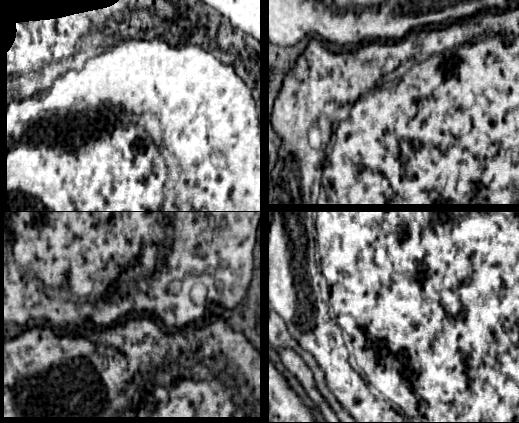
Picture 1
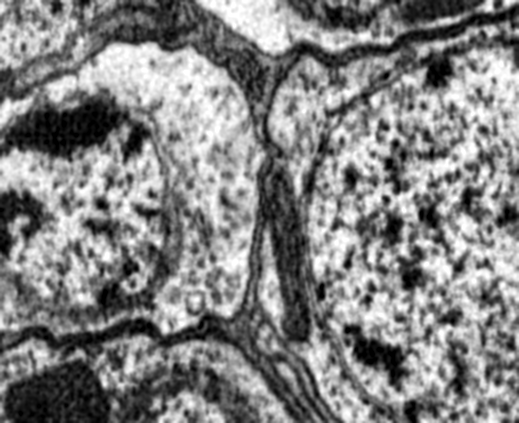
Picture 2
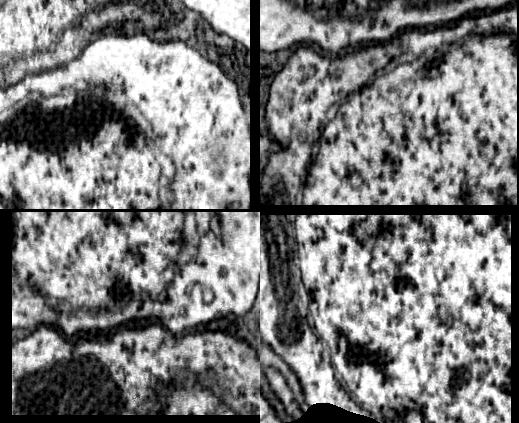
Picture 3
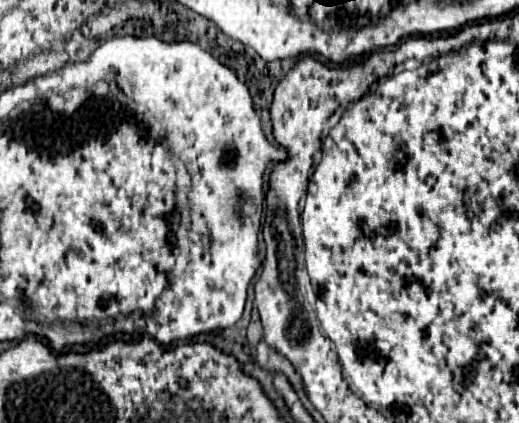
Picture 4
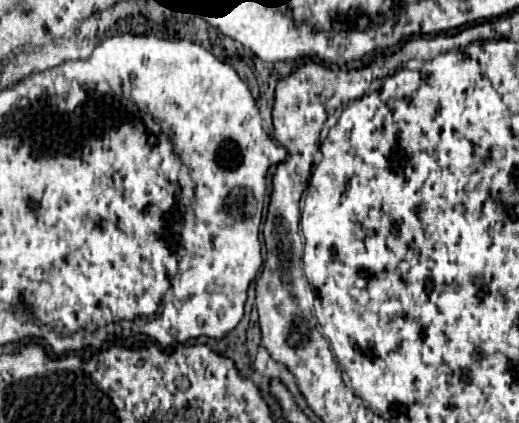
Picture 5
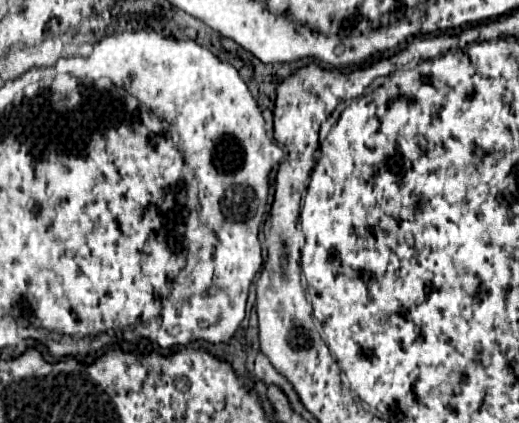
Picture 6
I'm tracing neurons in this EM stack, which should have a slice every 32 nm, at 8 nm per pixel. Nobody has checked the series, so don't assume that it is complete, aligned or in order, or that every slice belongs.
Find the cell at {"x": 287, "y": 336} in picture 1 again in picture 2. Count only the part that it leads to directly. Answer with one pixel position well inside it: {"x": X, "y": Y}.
{"x": 269, "y": 345}

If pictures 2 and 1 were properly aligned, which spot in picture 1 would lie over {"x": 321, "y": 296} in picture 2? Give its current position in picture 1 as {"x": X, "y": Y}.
{"x": 330, "y": 294}

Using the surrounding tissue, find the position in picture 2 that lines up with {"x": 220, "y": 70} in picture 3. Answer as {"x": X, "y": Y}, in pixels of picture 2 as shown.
{"x": 230, "y": 73}

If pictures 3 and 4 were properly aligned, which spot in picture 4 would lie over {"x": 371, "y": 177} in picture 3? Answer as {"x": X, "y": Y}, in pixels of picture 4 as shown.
{"x": 374, "y": 184}

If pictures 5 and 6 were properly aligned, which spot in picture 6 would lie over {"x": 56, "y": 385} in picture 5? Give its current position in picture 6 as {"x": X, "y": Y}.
{"x": 56, "y": 385}

